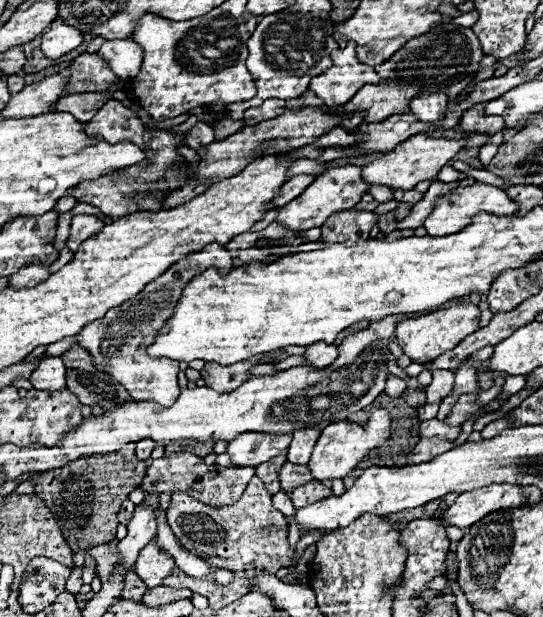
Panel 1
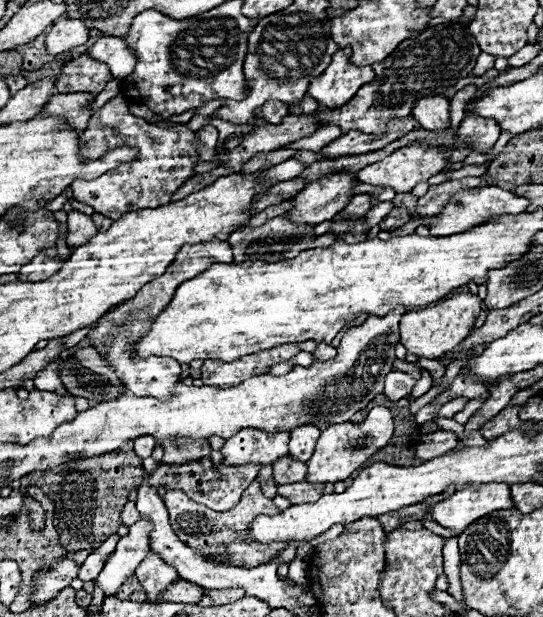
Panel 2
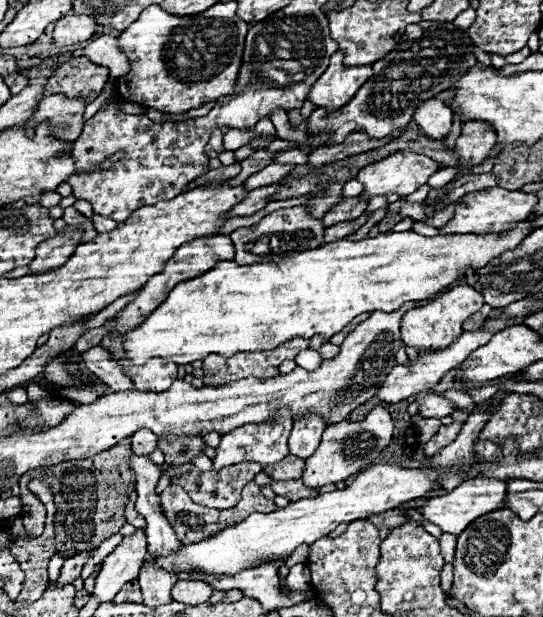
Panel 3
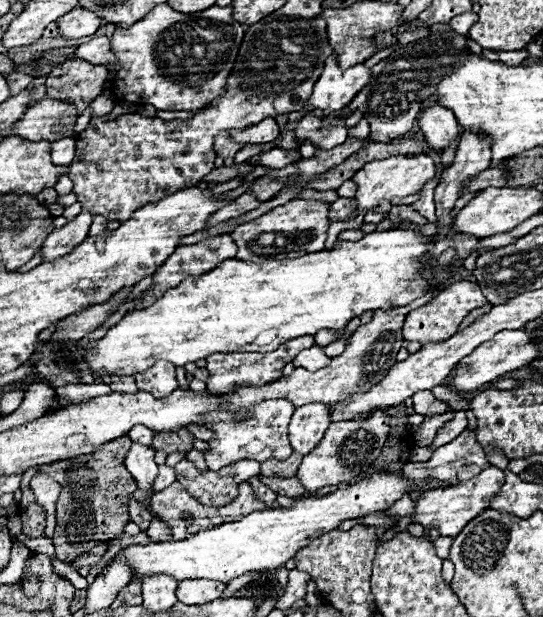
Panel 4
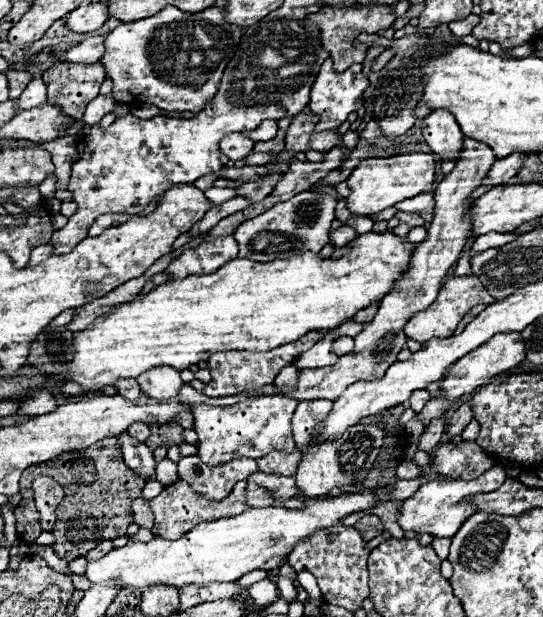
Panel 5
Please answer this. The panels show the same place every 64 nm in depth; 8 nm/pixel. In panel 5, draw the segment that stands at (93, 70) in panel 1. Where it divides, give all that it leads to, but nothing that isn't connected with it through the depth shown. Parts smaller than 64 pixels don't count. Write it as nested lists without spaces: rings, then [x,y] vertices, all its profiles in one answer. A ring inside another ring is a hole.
[[[58,62],[42,74],[48,86],[48,102],[56,104],[68,116],[82,118],[86,104],[100,92],[100,84],[106,78],[106,70],[96,64],[64,64]]]

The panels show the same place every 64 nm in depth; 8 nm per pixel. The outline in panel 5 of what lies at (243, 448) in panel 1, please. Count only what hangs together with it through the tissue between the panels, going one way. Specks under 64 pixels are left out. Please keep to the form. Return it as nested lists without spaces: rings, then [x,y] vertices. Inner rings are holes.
[[[260,396],[234,406],[198,404],[198,408],[194,408],[194,424],[200,438],[198,456],[206,460],[206,464],[226,464],[226,460],[234,460],[234,456],[254,456],[258,460],[274,448],[292,452],[296,446],[292,440],[290,418],[296,404],[296,400],[286,396]]]

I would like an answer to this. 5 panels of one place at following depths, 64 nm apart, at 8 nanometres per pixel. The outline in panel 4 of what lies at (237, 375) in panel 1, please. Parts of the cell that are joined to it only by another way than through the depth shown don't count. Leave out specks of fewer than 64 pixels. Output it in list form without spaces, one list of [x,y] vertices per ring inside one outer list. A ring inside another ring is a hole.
[[[300,336],[296,340],[290,340],[286,344],[282,344],[282,348],[276,348],[274,352],[232,352],[232,354],[214,354],[206,358],[206,370],[210,372],[206,386],[210,392],[214,394],[224,394],[230,388],[238,386],[238,384],[254,384],[254,386],[262,386],[268,382],[274,382],[282,376],[282,368],[284,364],[292,362],[296,358],[296,354],[304,348],[312,348],[314,346],[314,338],[312,336]]]

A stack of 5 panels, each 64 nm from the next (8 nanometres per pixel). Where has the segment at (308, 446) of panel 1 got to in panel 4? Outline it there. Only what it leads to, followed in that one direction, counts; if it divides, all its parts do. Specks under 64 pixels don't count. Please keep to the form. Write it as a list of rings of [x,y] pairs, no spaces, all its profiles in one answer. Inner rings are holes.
[[[306,404],[298,408],[290,422],[290,444],[300,456],[312,452],[330,426],[330,412],[324,404]]]

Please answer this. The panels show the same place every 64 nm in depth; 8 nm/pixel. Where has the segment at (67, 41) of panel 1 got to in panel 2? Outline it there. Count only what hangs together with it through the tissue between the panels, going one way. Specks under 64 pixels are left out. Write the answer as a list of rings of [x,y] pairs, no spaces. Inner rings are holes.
[[[60,18],[54,22],[52,30],[46,34],[46,50],[50,54],[62,54],[68,52],[76,46],[86,44],[88,40],[88,28],[82,20],[70,20],[70,18]]]

